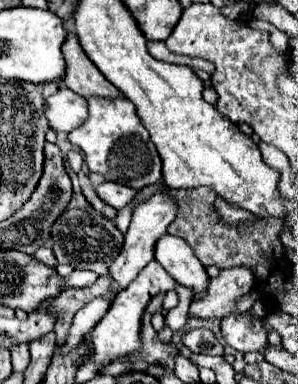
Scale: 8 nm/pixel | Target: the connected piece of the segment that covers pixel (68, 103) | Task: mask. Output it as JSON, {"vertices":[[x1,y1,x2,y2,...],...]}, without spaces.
{"vertices":[[59,88,43,106,45,118,55,132,71,132,87,120,87,100,69,88]]}

